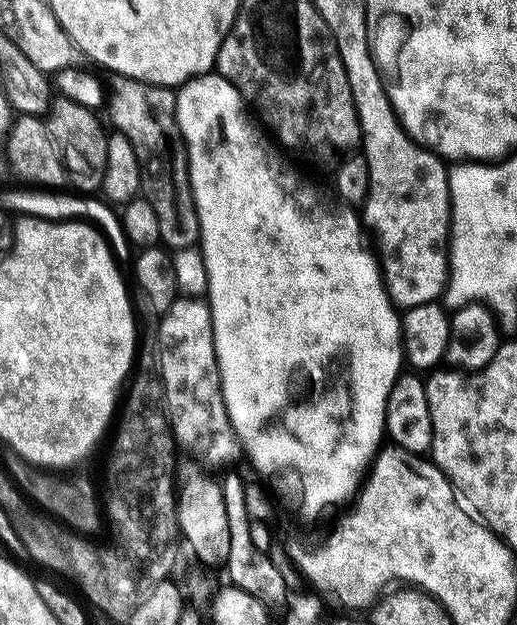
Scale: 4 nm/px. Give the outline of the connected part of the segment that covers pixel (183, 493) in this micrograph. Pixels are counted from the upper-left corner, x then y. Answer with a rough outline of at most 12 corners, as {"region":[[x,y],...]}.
{"region":[[178,467],[176,520],[204,563],[223,564],[230,525],[219,482]]}

